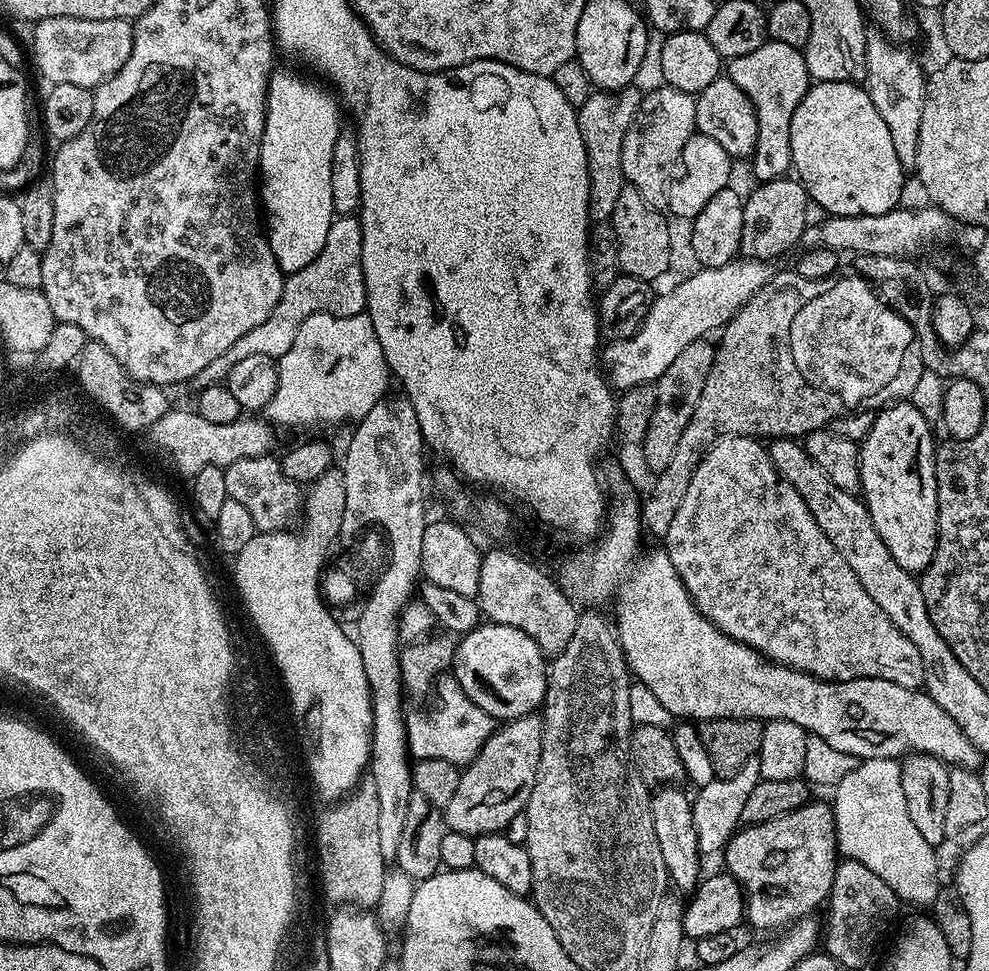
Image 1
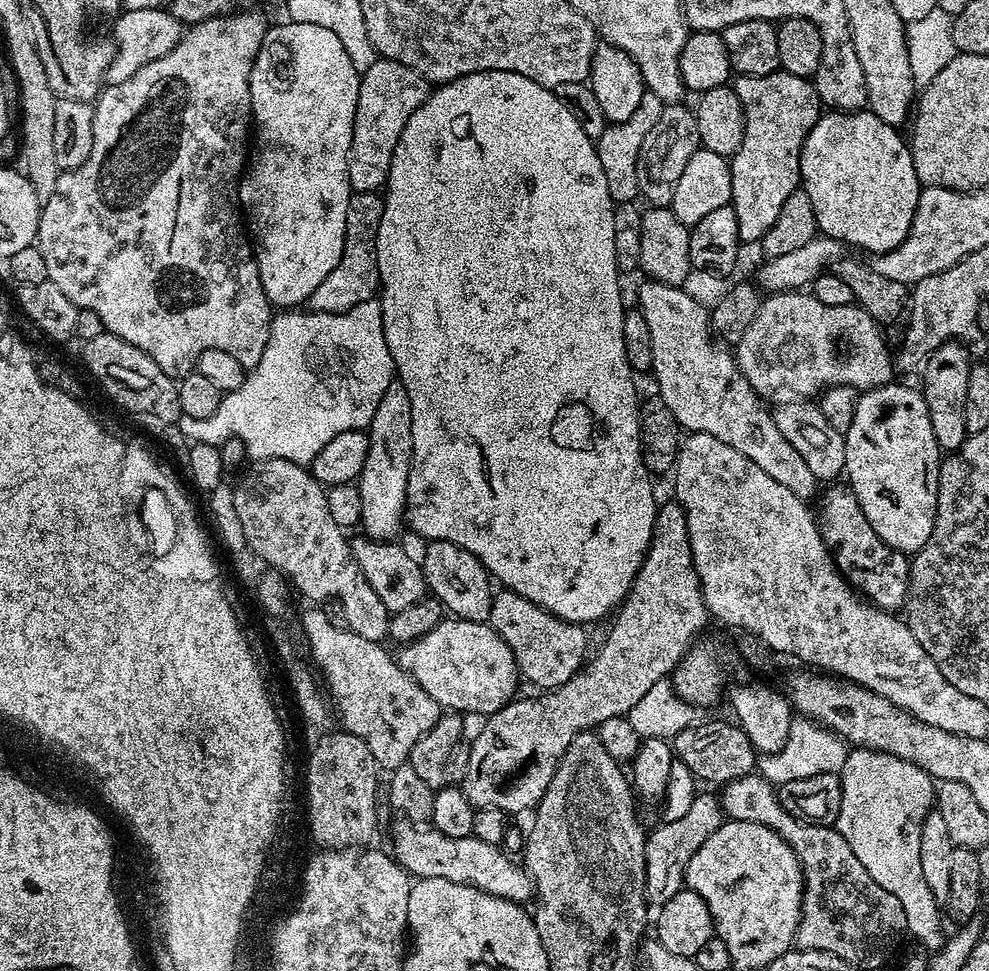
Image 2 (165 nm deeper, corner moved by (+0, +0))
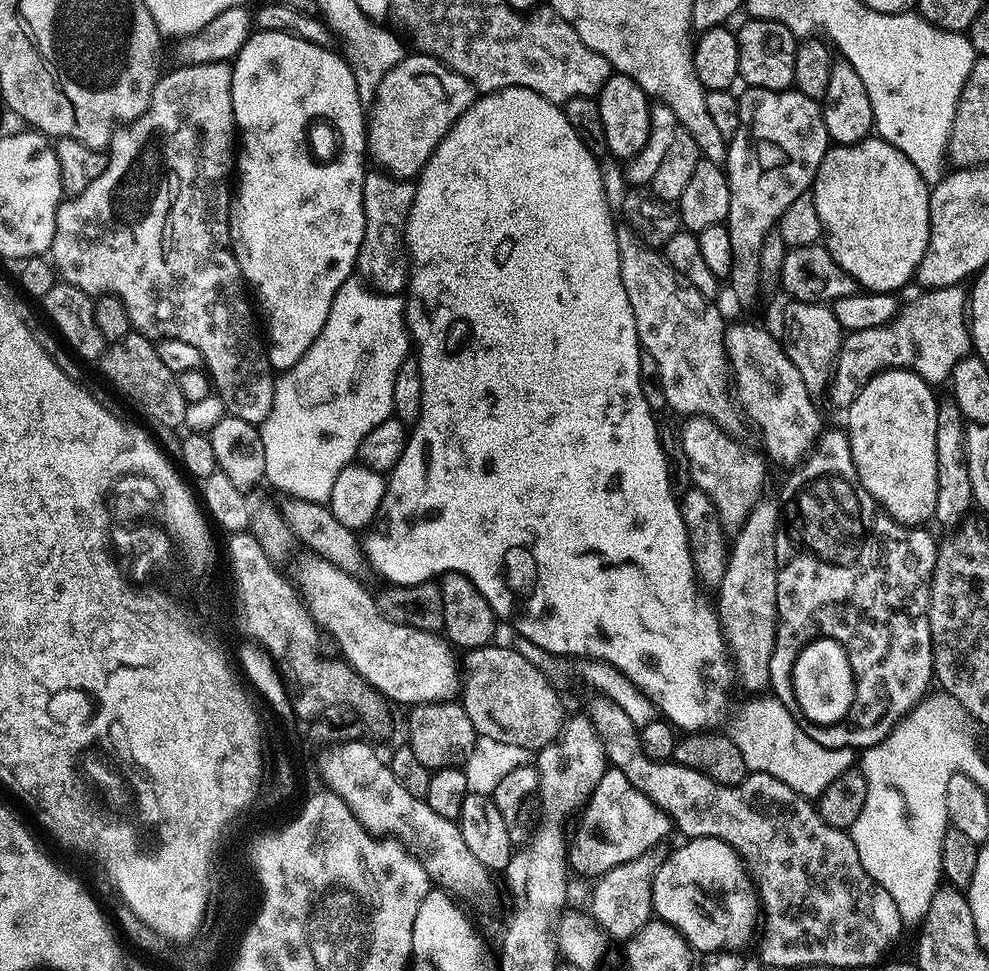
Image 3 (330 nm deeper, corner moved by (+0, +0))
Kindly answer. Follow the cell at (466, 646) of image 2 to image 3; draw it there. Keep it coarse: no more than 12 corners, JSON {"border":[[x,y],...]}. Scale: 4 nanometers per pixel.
{"border":[[308,558],[312,619],[382,696],[448,702],[462,672],[443,635],[390,622],[350,572]]}

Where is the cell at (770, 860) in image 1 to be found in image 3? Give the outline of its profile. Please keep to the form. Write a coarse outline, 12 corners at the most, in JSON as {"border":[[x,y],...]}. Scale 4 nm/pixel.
{"border":[[688,838],[652,910],[697,953],[744,950],[762,920],[739,853]]}

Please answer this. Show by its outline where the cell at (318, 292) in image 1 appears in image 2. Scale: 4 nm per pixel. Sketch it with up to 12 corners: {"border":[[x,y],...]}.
{"border":[[379,191],[353,192],[342,258],[306,302],[345,312],[380,287]]}

